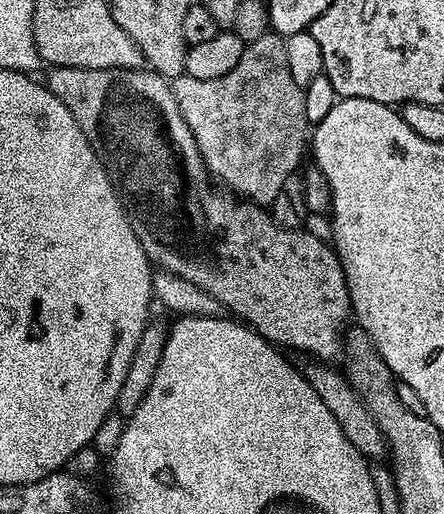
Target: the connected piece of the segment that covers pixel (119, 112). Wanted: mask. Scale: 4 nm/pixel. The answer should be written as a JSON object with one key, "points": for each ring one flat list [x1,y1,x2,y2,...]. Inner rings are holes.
{"points":[[53,66,47,72,46,84,48,88,52,94,66,103,67,109,74,115,74,119,79,127,82,128,87,141,94,147,95,153,108,173,108,177,113,185,118,188,128,215,128,221,131,223,133,231,138,235,144,252,148,254,149,258,161,270,168,270,196,285,216,299,220,306,227,310,233,318,239,319,256,333,261,333,266,340,272,342,277,347,283,347,285,350,297,349,300,353,313,353,320,361,328,361,331,357,339,355,340,348,344,345,344,328,348,325,348,317,350,321,350,302,346,279,344,278,340,261,336,258,335,248,327,240,315,238,314,235,310,235,305,231,281,231,271,224,266,223,266,225,263,225,264,219,258,213,260,212,259,210,253,209,254,211,250,211,246,207,234,207,220,201,216,203,210,201,206,205,197,187,194,185,188,186,190,179,185,169,190,171,195,165,198,165,200,159,199,150,196,148,191,131,188,130,186,123,180,117,180,112,176,107,176,100,172,98,169,82,165,78,148,69,117,71]]}

